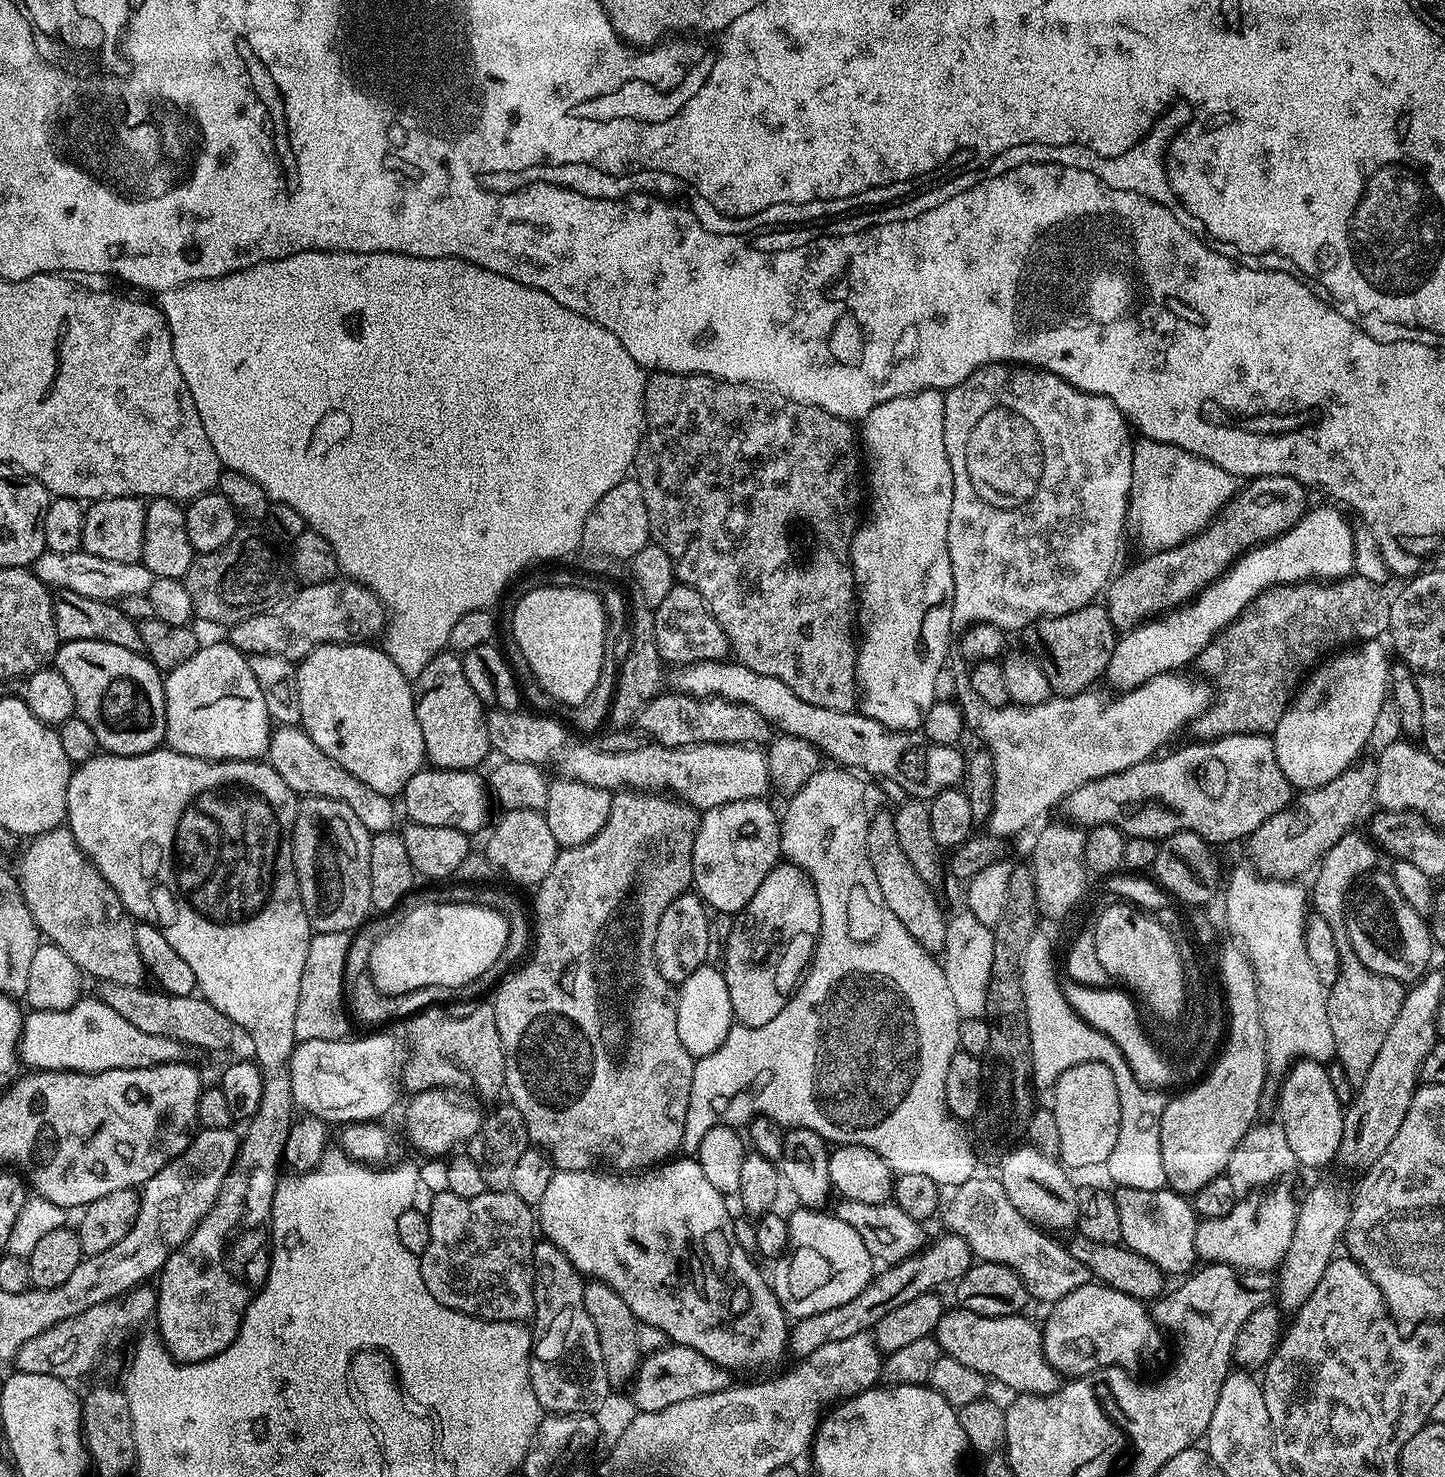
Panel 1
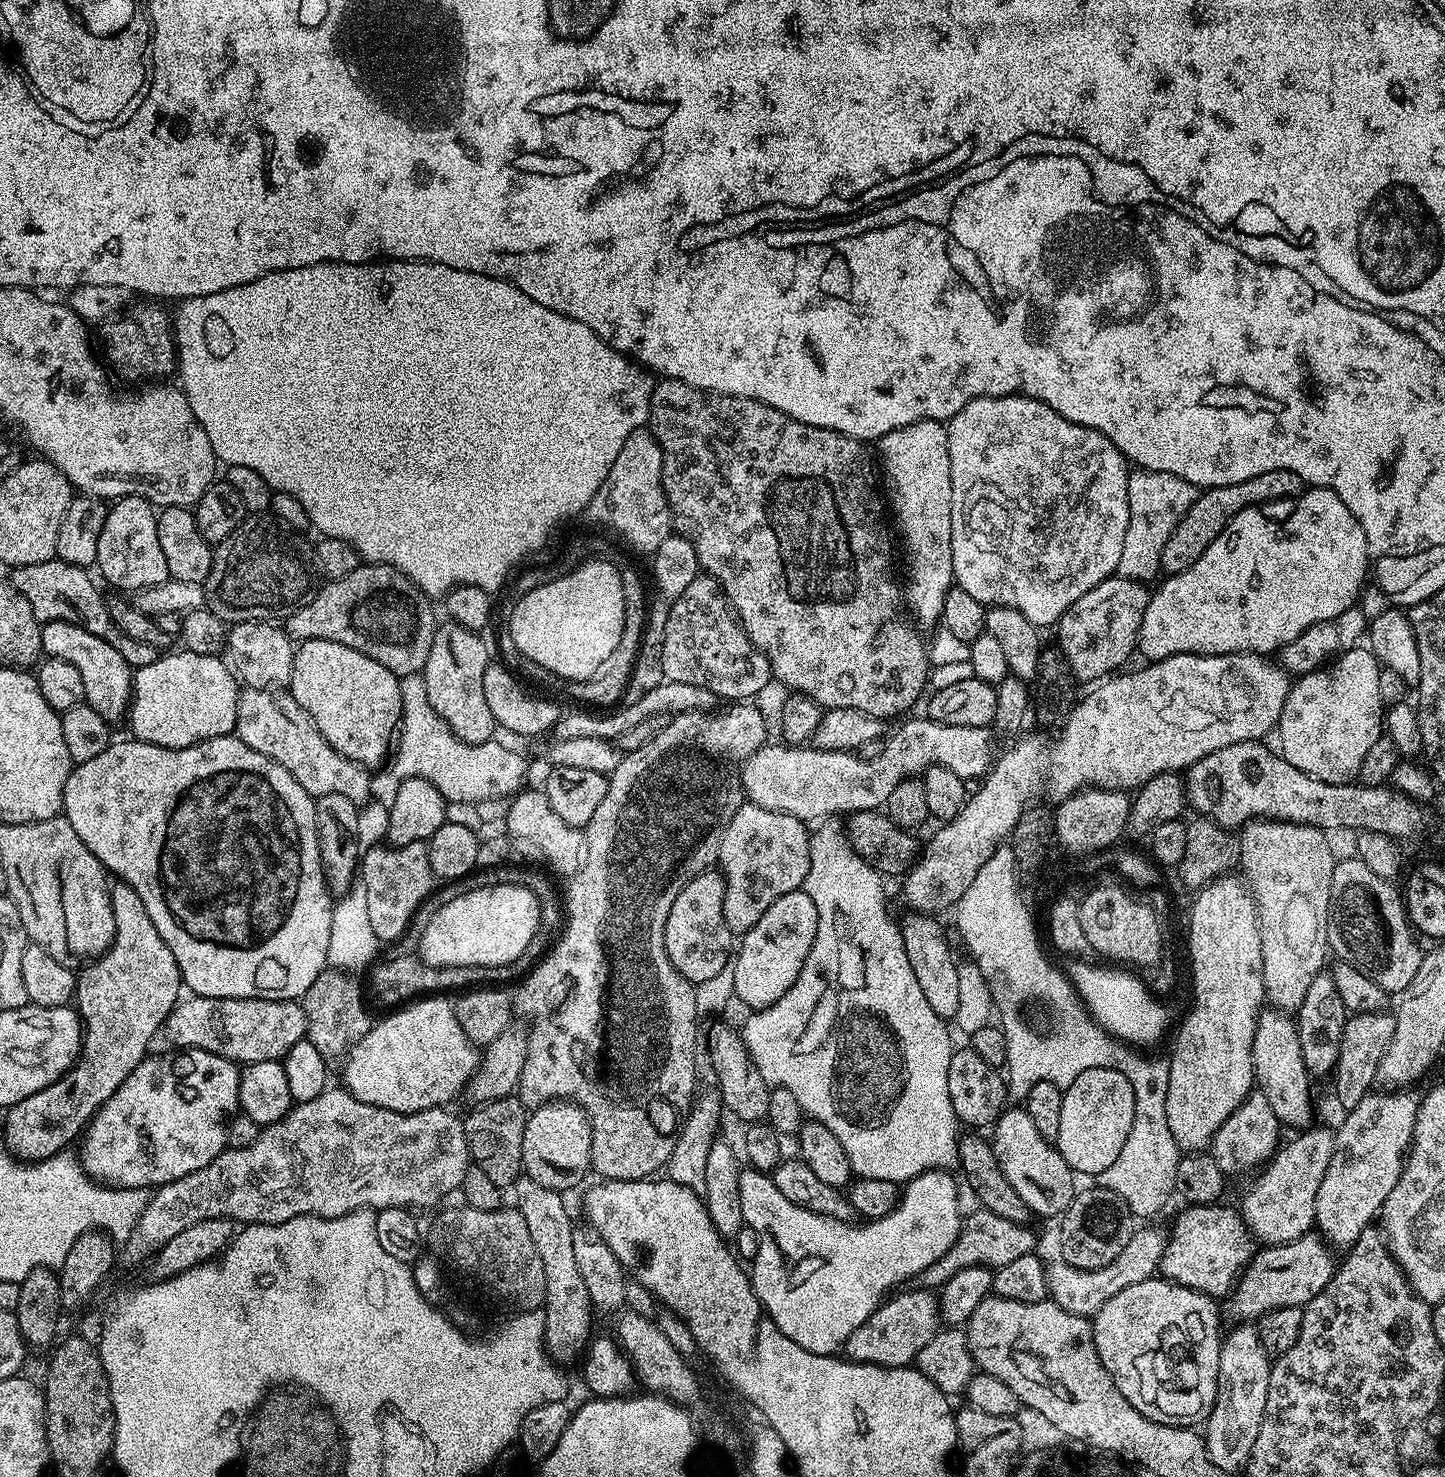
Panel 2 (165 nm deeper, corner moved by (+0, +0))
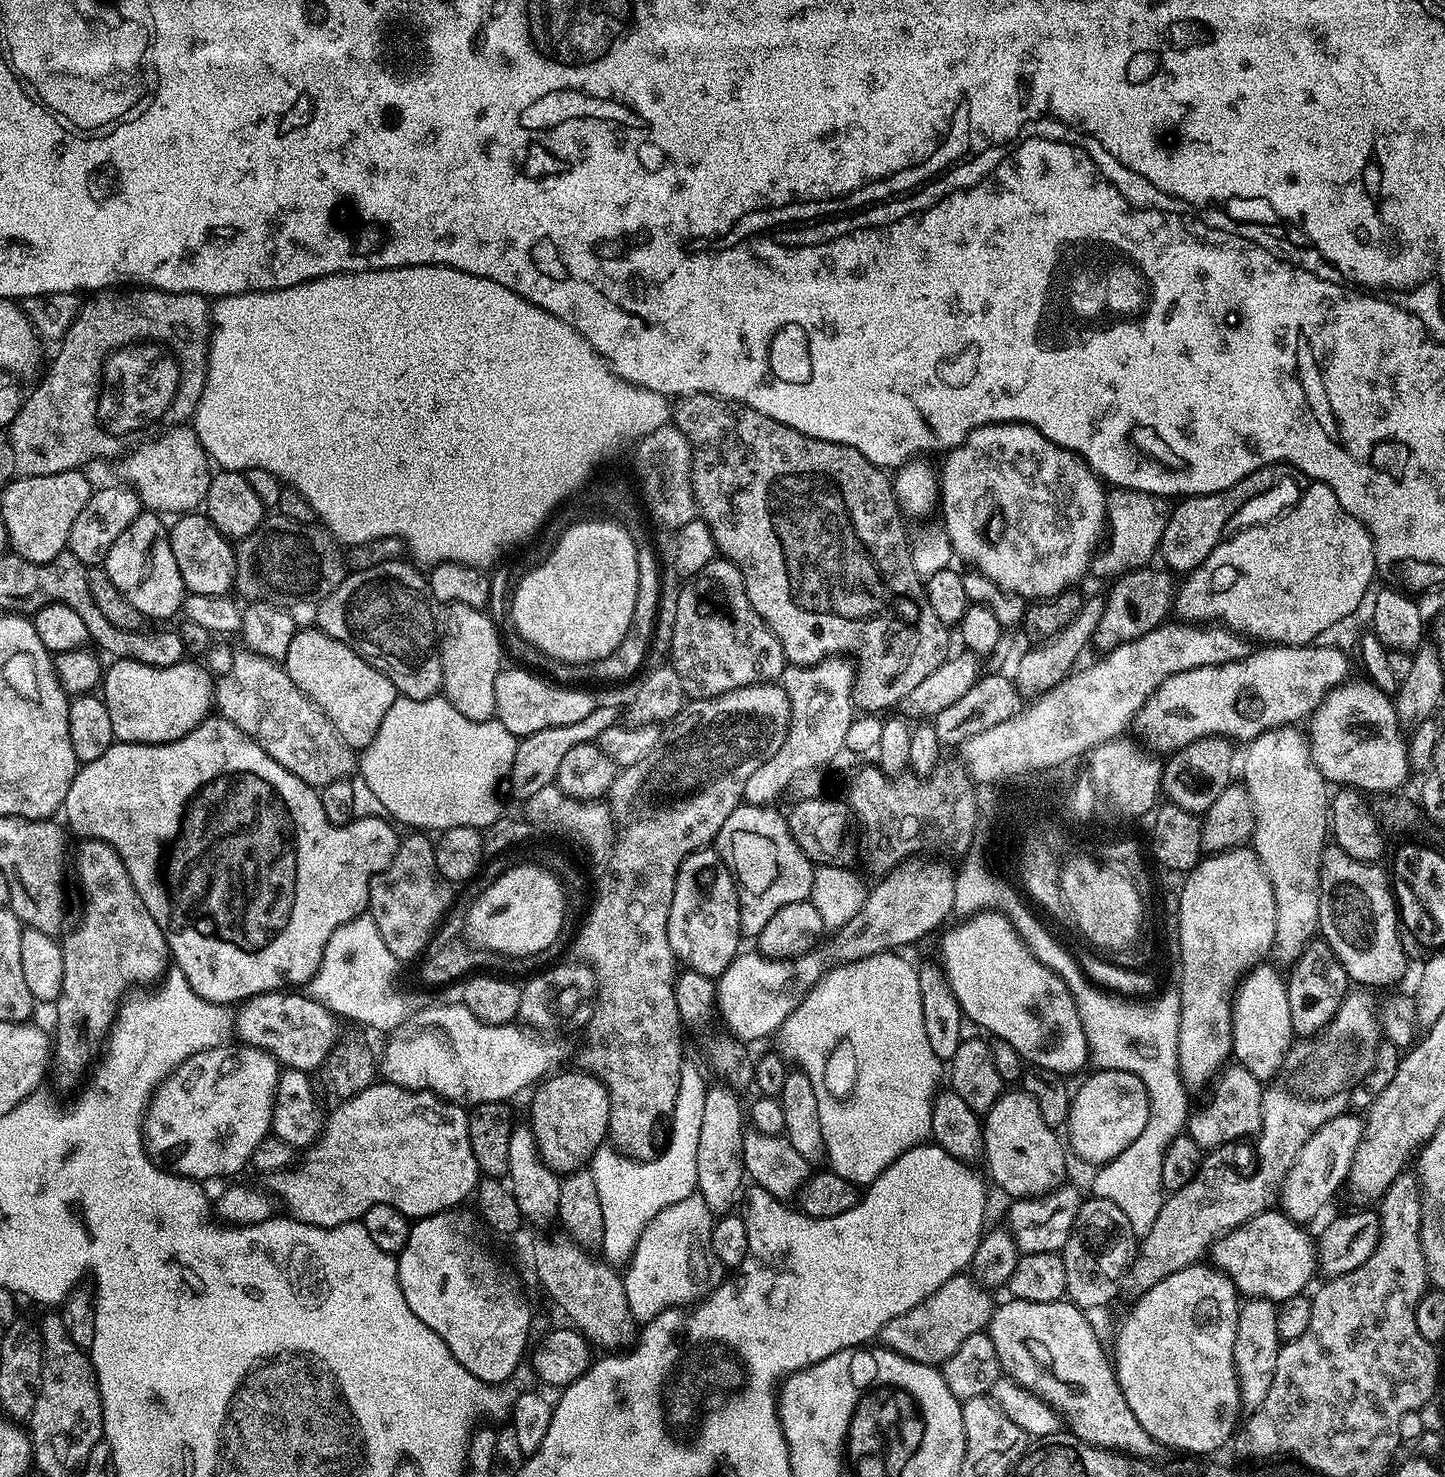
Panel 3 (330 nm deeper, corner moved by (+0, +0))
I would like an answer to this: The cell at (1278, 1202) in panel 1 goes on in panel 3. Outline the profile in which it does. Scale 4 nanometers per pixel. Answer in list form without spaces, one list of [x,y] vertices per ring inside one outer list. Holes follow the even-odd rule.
[[[1345,1114],[1338,1118],[1330,1118],[1330,1122],[1326,1122],[1326,1126],[1319,1128],[1311,1138],[1306,1142],[1306,1146],[1302,1146],[1302,1150],[1298,1154],[1298,1158],[1294,1162],[1294,1166],[1290,1166],[1290,1170],[1284,1179],[1284,1185],[1280,1188],[1278,1197],[1279,1207],[1284,1215],[1295,1220],[1297,1224],[1307,1225],[1307,1220],[1312,1220],[1328,1203],[1332,1200],[1332,1195],[1339,1190],[1343,1184],[1352,1175],[1352,1163],[1354,1162],[1354,1154],[1358,1150],[1358,1146],[1364,1138],[1365,1121],[1360,1120],[1353,1114]]]

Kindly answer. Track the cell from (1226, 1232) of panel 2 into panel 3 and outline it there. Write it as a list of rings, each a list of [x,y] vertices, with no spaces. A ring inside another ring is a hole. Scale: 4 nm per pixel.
[[[1269,1210],[1217,1240],[1210,1249],[1210,1260],[1232,1279],[1241,1297],[1273,1302],[1294,1298],[1305,1291],[1312,1275],[1318,1272],[1317,1245],[1304,1231],[1283,1211]]]

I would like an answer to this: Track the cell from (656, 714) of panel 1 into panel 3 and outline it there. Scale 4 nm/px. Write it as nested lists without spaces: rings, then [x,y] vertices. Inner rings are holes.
[[[600,702],[594,710],[590,710],[587,718],[582,718],[582,722],[570,722],[570,726],[554,726],[546,730],[538,730],[534,734],[523,737],[517,743],[514,762],[506,777],[507,787],[508,784],[512,787],[513,794],[520,802],[538,794],[542,786],[550,786],[554,783],[558,774],[558,765],[568,751],[574,750],[574,746],[599,741],[602,730],[610,730],[610,726],[617,723],[617,720],[615,710],[610,705]]]

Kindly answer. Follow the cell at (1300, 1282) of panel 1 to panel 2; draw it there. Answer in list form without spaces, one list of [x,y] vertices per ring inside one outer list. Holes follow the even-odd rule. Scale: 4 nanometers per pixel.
[[[1376,1090],[1362,1098],[1358,1106],[1347,1109],[1345,1116],[1348,1117],[1341,1122],[1340,1129],[1335,1129],[1336,1153],[1330,1158],[1330,1166],[1326,1166],[1326,1178],[1322,1178],[1322,1186],[1318,1188],[1318,1198],[1314,1202],[1315,1231],[1333,1249],[1351,1248],[1358,1234],[1362,1234],[1362,1230],[1369,1228],[1379,1217],[1381,1206],[1386,1202],[1390,1190],[1394,1190],[1404,1169],[1406,1153],[1412,1146],[1412,1131],[1420,1101],[1421,1097],[1415,1096],[1412,1090]]]

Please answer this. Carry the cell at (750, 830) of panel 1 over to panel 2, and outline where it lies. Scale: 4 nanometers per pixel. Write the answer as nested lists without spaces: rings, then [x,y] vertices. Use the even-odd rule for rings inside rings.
[[[745,802],[734,814],[734,818],[730,818],[722,834],[718,868],[724,877],[726,926],[730,926],[733,934],[749,932],[754,922],[758,922],[758,918],[762,918],[762,914],[766,914],[766,910],[770,910],[770,906],[774,906],[774,902],[782,898],[782,894],[799,892],[803,889],[804,879],[810,870],[810,832],[804,828],[807,827],[803,820],[785,812],[771,812],[759,808],[751,802]]]

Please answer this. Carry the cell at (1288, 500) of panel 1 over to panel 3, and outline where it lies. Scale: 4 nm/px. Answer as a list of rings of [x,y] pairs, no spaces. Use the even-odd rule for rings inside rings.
[[[1267,464],[1254,470],[1254,474],[1246,474],[1246,478],[1242,478],[1237,484],[1226,490],[1218,490],[1201,496],[1183,497],[1177,503],[1180,505],[1177,508],[1175,505],[1168,513],[1166,530],[1162,534],[1158,549],[1159,559],[1164,559],[1163,563],[1176,574],[1187,574],[1195,568],[1201,568],[1220,541],[1225,539],[1229,531],[1227,530],[1228,523],[1243,510],[1244,504],[1266,495],[1275,486],[1280,471],[1277,465]]]

